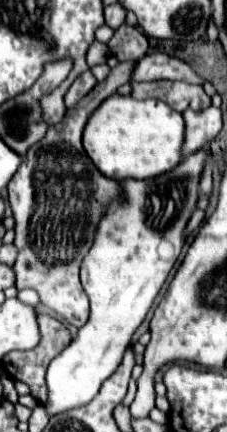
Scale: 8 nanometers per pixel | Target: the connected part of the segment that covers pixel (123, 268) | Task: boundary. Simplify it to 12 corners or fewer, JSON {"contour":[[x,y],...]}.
{"contour":[[207,150],[121,180],[81,264],[91,316],[47,370],[47,416],[121,364],[181,248]]}

